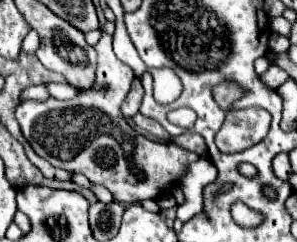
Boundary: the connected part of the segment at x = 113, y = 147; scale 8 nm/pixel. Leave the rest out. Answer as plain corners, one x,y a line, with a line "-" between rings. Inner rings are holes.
102,33
94,49
98,51
94,89
78,93
68,101
22,101
16,109
16,119
32,149
54,167
86,175
92,183
104,185
114,199
124,205
156,199
178,183
184,169
197,161
198,155
174,143
150,141
126,123
120,105
130,91
134,73
114,55
112,35
-
76,147
82,147
80,153
76,153

